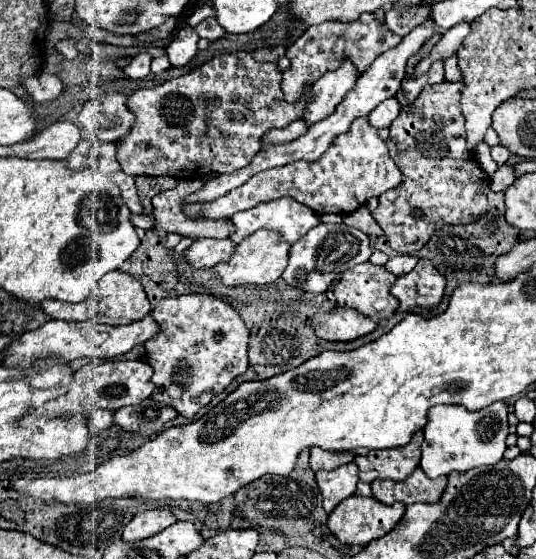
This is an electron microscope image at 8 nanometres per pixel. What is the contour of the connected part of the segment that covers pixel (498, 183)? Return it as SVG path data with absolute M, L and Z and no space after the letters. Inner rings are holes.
M503 165L503 167L499 167L499 169L495 171L495 175L493 175L493 179L491 179L491 189L493 189L493 191L503 191L503 189L507 189L509 185L513 185L515 179L517 179L515 167L513 167L513 165Z

